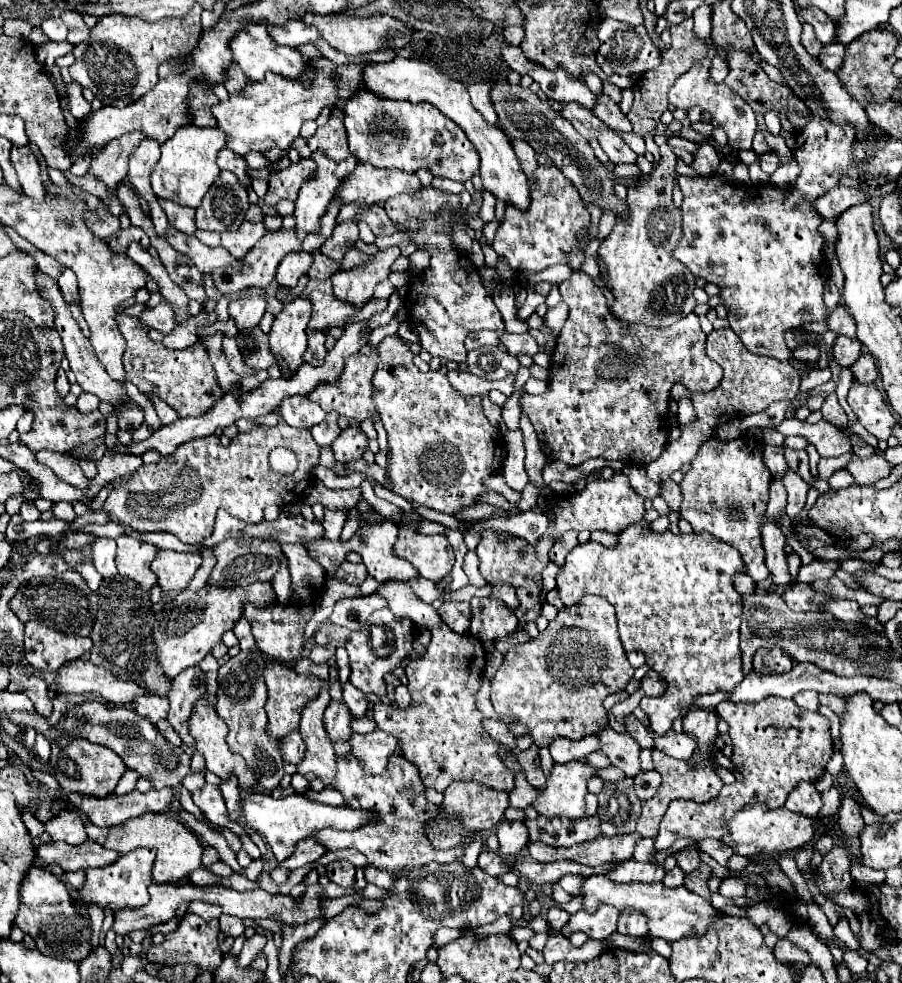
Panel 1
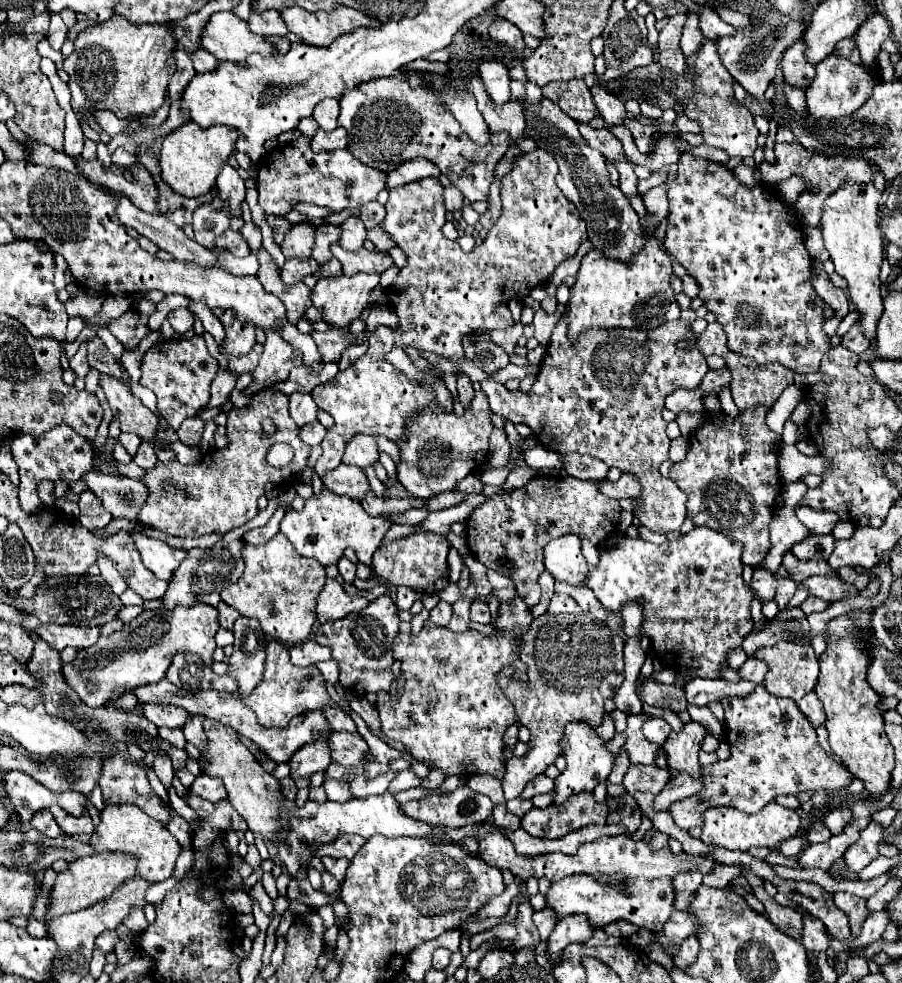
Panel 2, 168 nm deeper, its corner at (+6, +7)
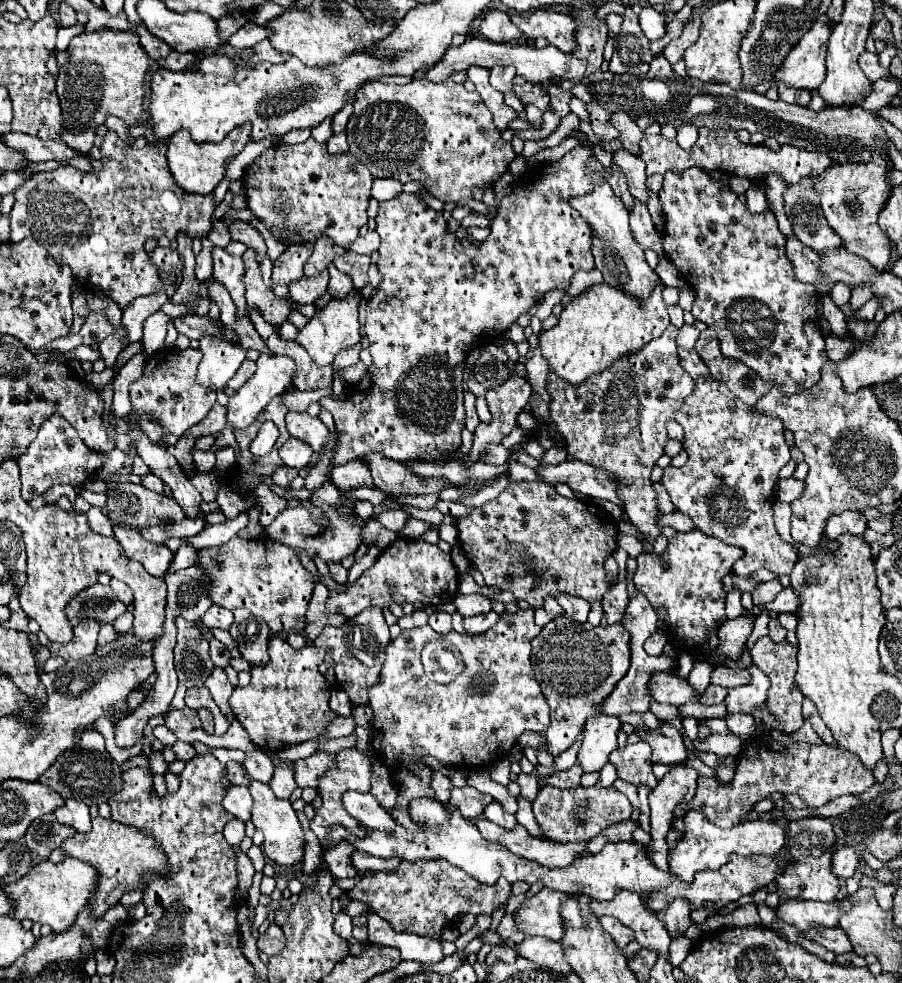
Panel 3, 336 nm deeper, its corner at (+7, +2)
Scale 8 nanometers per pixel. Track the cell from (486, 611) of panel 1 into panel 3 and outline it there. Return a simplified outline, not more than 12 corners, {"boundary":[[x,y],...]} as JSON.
{"boundary":[[495,611],[485,615],[465,617],[465,631],[483,633],[495,625],[499,615]]}

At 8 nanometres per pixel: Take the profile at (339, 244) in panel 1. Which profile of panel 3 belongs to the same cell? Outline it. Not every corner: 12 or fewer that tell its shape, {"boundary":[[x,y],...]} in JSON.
{"boundary":[[331,237],[315,241],[307,277],[319,275],[337,255],[337,245]]}

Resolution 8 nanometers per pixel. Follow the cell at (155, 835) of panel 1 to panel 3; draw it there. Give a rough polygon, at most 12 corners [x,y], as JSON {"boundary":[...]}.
{"boundary":[[91,819],[61,849],[99,873],[89,899],[105,913],[171,873],[151,833]]}

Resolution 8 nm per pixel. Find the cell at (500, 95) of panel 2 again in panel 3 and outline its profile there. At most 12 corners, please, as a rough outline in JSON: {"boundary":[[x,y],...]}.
{"boundary":[[491,67],[491,85],[505,95],[505,103],[517,113],[523,103],[513,93],[515,69]]}

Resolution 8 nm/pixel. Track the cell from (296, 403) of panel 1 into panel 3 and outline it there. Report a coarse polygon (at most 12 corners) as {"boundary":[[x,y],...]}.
{"boundary":[[287,411],[291,437],[319,451],[329,437],[327,425],[307,411]]}

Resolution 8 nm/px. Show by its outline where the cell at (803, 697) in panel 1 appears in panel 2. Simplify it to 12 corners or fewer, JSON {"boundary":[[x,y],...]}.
{"boundary":[[814,692],[806,694],[798,708],[814,724],[822,726],[826,716]]}

